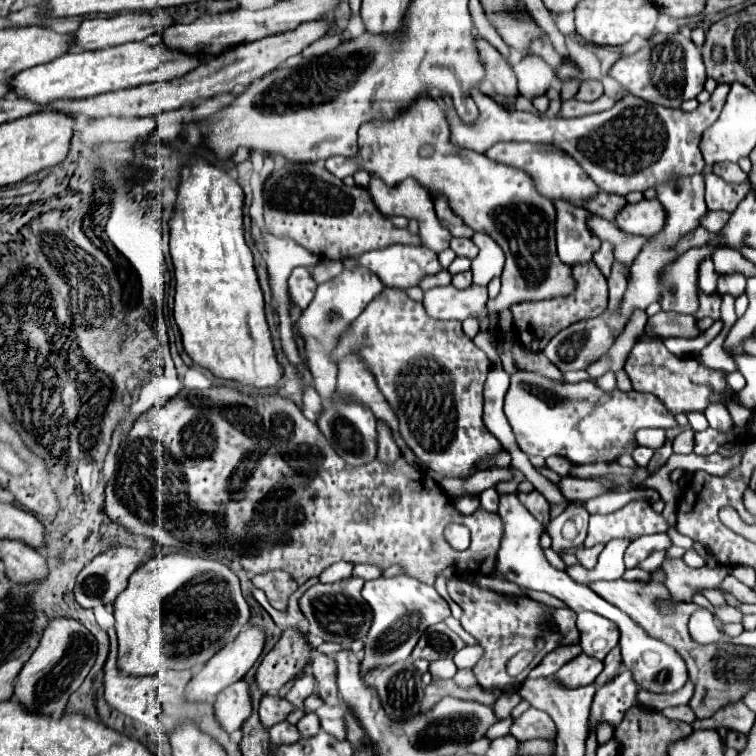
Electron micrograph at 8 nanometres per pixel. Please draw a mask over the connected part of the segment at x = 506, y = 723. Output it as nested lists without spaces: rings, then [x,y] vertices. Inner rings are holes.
[[[510,716],[510,718],[506,718],[506,720],[500,720],[498,724],[494,724],[490,730],[488,730],[488,738],[500,738],[500,736],[506,736],[506,734],[510,734],[510,726],[514,724],[514,718]]]

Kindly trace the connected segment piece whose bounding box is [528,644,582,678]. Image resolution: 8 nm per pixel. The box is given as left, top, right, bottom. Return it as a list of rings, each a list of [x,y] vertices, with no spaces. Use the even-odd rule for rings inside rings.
[[[572,644],[572,646],[562,646],[562,648],[556,648],[552,650],[548,656],[544,656],[544,660],[532,668],[530,676],[528,678],[538,678],[538,676],[552,676],[556,674],[568,660],[572,660],[574,656],[582,654],[582,648],[580,644]]]

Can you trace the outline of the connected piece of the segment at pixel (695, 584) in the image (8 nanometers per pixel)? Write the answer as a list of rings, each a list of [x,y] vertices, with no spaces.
[[[668,558],[658,568],[664,572],[662,584],[670,592],[670,600],[658,602],[658,610],[662,614],[670,614],[676,604],[680,602],[692,602],[692,596],[706,588],[718,588],[718,584],[728,574],[726,566],[718,568],[688,568],[682,558]]]

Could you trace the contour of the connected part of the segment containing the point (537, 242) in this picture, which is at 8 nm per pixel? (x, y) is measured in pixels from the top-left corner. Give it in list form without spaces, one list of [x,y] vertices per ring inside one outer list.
[[[422,96],[412,110],[402,112],[392,122],[368,122],[362,124],[358,130],[358,152],[352,158],[344,156],[330,156],[326,160],[328,172],[338,178],[354,176],[358,170],[366,170],[370,176],[378,176],[384,184],[396,186],[406,178],[414,178],[422,184],[430,194],[440,192],[448,198],[452,212],[464,220],[472,230],[488,234],[506,254],[506,266],[502,272],[502,290],[500,294],[488,302],[488,312],[502,312],[518,302],[528,300],[546,300],[556,296],[568,296],[576,288],[576,280],[572,278],[572,268],[562,264],[556,254],[556,238],[554,238],[554,220],[556,210],[550,198],[536,192],[532,178],[526,172],[510,168],[500,162],[492,162],[480,152],[460,148],[450,140],[450,126],[446,112],[442,110],[440,102],[434,102],[428,96]]]

